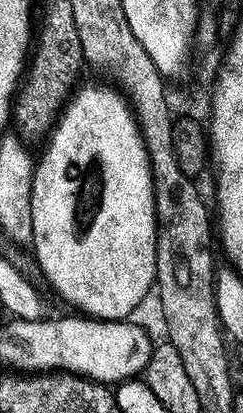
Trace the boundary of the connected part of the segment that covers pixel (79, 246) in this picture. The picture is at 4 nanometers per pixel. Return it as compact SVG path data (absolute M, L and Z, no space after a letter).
M110 83L85 84L67 101L49 133L43 157L39 156L34 165L33 249L44 278L65 303L75 307L72 309L97 320L125 320L146 298L147 291L152 291L155 282L155 191L151 163L127 97Z

